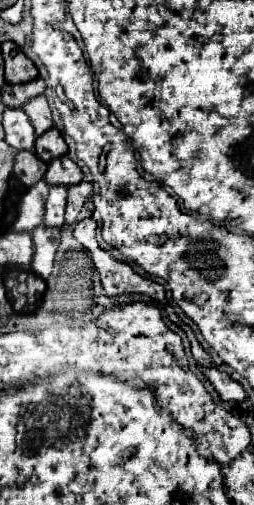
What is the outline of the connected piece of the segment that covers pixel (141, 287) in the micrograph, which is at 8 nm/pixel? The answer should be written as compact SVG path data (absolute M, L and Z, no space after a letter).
M95 248L91 254L109 298L119 298L123 294L147 294L153 298L157 294L157 284L135 274L127 262L115 260L107 250L101 248Z

